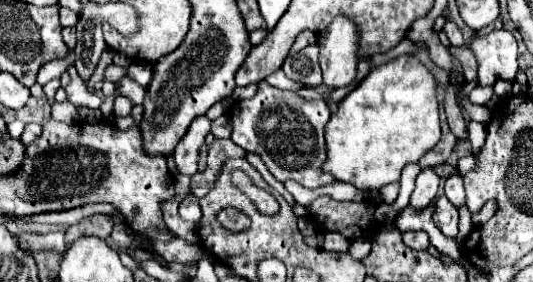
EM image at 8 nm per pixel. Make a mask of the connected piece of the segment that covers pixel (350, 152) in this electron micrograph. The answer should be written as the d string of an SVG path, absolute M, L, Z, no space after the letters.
M413 55L397 57L385 65L373 67L371 73L337 105L337 111L331 115L325 125L325 143L327 159L321 169L333 175L335 181L351 183L359 191L381 189L389 183L401 179L401 171L409 163L417 163L441 137L439 127L439 101L435 95L435 79L427 67L423 67Z

